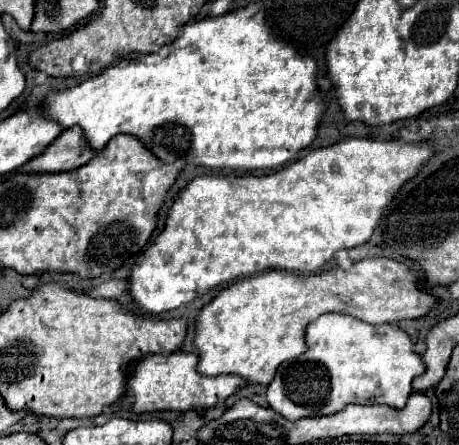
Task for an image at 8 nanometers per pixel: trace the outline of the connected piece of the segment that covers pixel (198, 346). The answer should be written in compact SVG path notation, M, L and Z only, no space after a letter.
M364 259L348 269L316 275L266 271L222 289L198 311L194 337L198 373L232 373L252 385L266 387L280 363L306 351L304 329L320 315L344 313L366 323L396 323L422 317L434 303L432 295L416 287L414 273L392 259Z

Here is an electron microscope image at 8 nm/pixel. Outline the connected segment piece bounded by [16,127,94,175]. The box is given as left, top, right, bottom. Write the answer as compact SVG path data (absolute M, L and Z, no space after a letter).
M72 127L62 131L60 137L56 137L44 149L44 153L30 159L30 163L26 163L24 167L18 167L16 173L66 173L86 165L92 157L94 153L88 147L84 147L80 127Z

